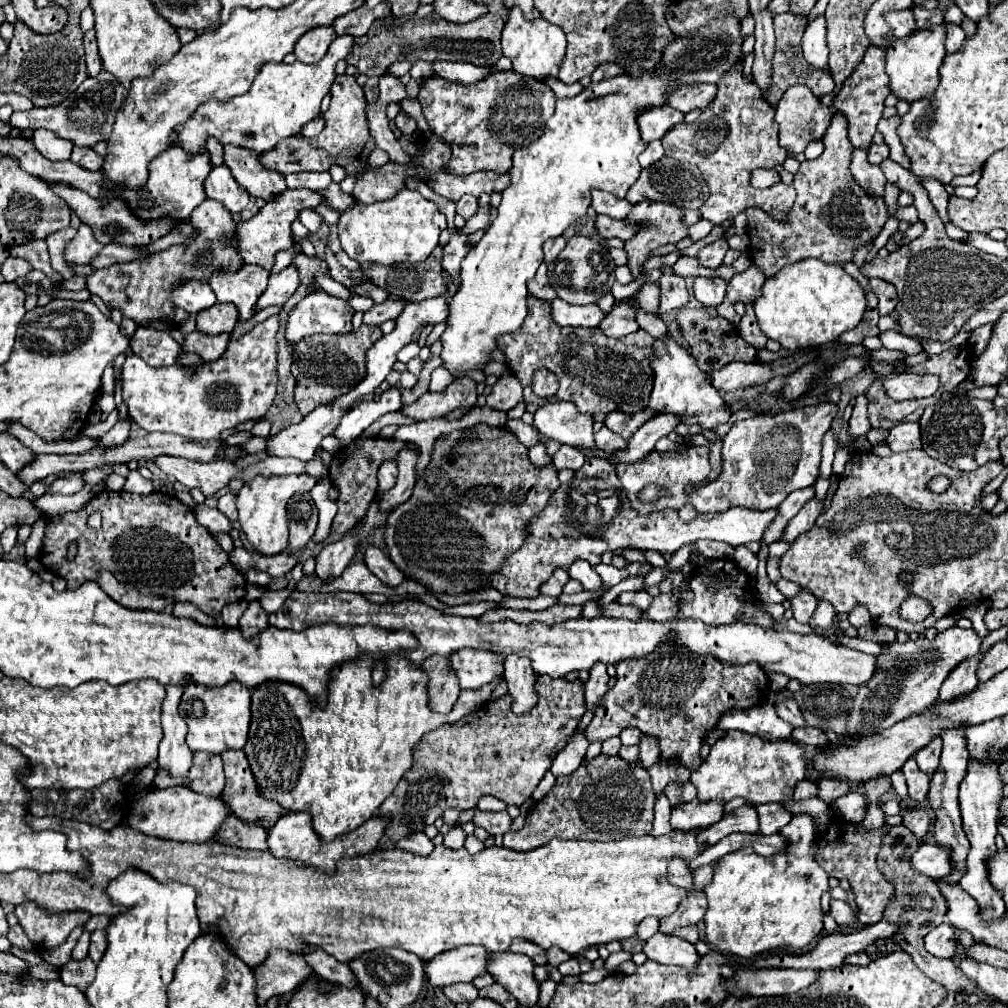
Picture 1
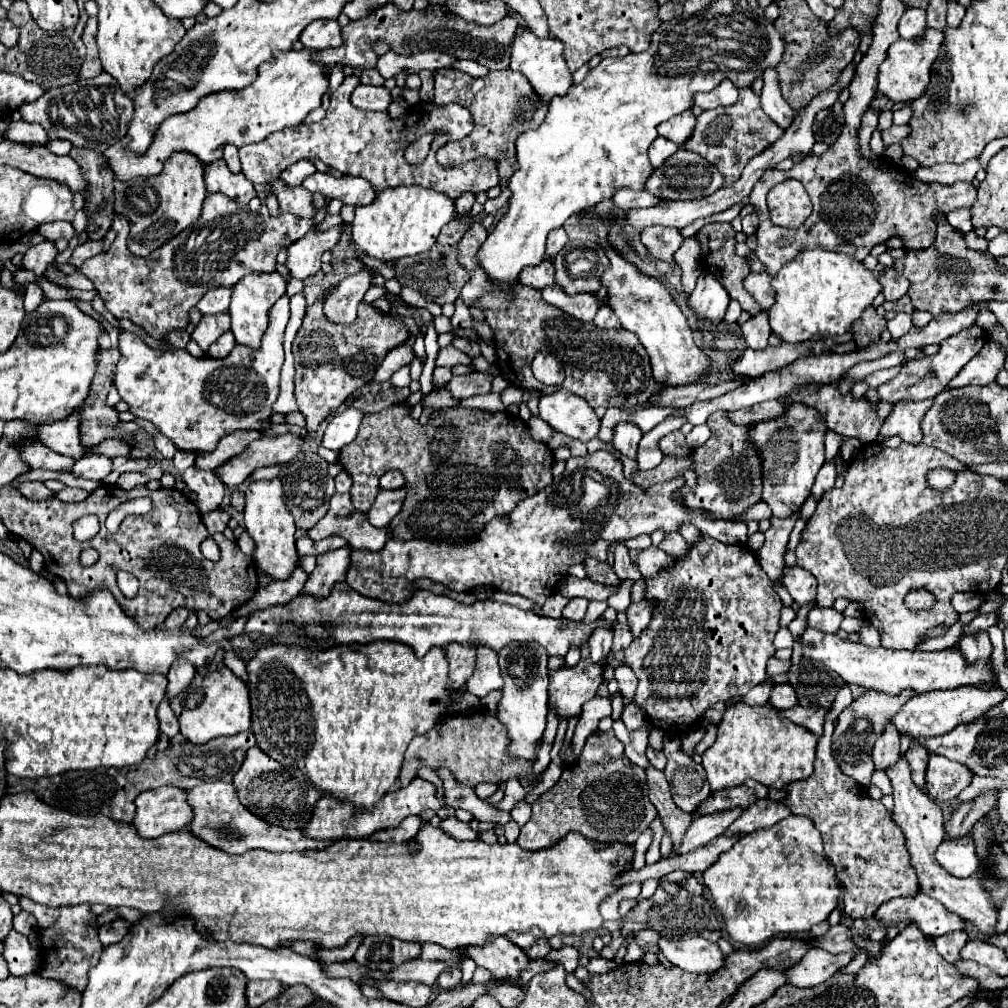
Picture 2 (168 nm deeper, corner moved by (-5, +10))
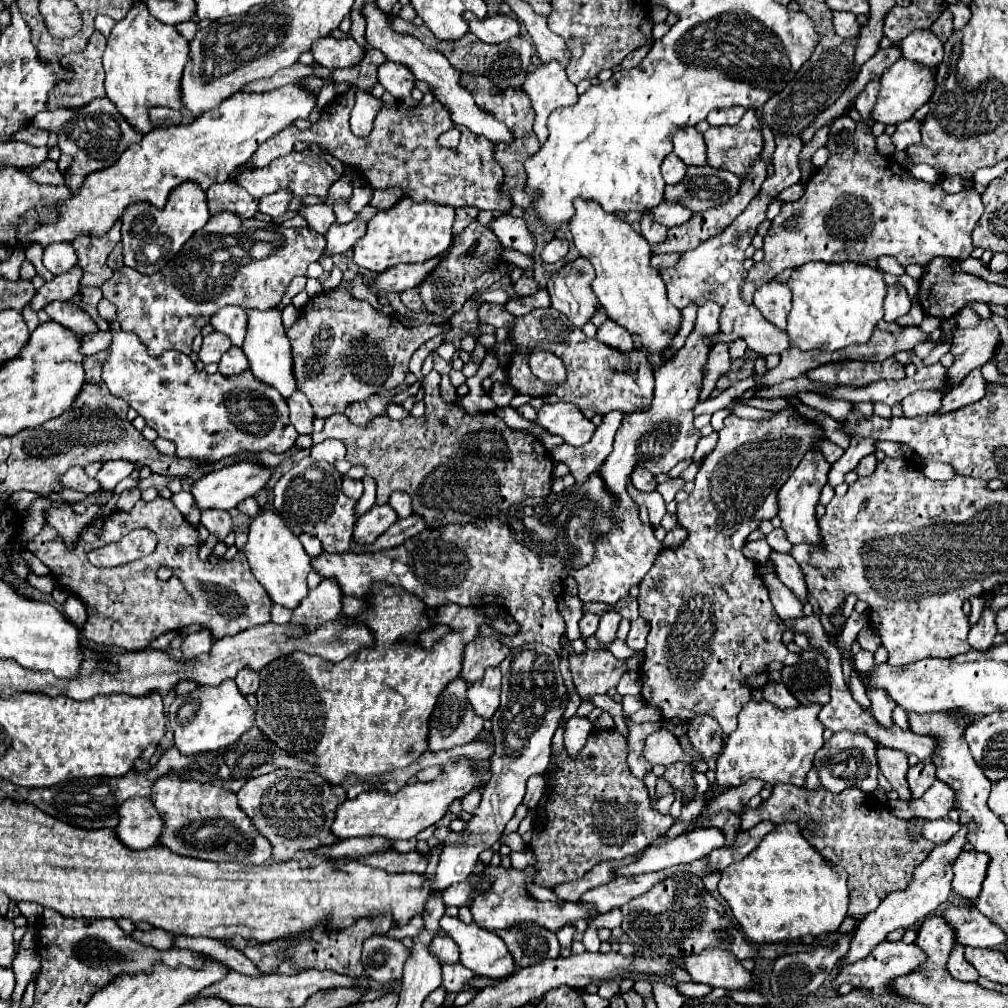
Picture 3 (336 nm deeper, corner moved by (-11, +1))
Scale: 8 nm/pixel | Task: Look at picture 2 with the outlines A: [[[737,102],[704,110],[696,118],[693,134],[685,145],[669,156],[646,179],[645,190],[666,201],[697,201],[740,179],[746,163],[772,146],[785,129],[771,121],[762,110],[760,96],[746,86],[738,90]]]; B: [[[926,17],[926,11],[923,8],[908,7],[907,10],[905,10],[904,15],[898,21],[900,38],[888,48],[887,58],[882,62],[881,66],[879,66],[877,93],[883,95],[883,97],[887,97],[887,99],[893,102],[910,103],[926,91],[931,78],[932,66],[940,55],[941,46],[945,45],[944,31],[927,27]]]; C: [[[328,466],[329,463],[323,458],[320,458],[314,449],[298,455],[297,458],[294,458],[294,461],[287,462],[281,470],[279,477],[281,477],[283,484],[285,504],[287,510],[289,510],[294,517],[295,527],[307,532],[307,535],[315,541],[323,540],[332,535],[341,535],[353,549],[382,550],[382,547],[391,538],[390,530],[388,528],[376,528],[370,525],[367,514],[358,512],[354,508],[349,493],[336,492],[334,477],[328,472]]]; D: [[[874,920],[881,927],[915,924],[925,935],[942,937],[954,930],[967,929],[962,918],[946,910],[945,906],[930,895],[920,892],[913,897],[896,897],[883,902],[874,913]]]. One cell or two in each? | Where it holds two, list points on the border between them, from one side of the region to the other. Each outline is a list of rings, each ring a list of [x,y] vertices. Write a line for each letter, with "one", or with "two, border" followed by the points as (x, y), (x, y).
A: two, border (682, 148), (699, 153), (709, 161), (724, 179), (722, 181), (723, 186)
B: two, border (927, 27), (923, 34), (918, 37), (912, 39), (900, 38)
C: two, border (336, 492), (329, 500), (328, 509), (324, 516), (307, 533)
D: one

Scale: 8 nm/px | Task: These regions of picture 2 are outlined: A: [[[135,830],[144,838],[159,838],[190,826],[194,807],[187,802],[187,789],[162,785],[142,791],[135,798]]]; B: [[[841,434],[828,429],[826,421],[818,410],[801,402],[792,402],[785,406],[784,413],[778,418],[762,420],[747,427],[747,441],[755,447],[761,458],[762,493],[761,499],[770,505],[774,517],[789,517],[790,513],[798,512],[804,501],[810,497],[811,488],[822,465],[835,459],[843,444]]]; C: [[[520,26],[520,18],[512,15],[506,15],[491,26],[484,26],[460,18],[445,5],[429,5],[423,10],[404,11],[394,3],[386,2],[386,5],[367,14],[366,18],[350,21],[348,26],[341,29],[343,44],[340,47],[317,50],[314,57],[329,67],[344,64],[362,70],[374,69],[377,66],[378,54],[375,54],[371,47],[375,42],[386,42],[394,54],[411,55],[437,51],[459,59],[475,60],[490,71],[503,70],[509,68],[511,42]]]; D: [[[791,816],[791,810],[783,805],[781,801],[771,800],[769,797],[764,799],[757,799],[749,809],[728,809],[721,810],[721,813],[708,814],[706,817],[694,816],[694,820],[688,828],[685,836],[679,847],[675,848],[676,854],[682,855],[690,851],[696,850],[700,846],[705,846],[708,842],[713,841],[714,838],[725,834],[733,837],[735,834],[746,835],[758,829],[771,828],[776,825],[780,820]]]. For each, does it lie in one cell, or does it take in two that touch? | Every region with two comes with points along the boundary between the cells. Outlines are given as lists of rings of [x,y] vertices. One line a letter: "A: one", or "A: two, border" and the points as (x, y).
A: one
B: two, border (828, 429), (824, 436), (825, 462)
C: one
D: two, border (744, 809), (734, 821), (724, 833)

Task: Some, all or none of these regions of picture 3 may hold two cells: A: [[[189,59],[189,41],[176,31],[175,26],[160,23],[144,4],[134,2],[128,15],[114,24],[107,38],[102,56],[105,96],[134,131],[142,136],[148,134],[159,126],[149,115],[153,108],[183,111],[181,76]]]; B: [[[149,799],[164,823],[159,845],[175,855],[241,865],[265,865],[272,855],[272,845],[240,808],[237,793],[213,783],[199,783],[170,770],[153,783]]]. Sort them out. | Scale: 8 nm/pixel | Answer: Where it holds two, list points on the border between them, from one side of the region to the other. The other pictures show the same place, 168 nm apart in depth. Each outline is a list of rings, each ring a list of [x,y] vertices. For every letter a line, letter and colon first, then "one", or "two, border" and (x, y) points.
A: one
B: one

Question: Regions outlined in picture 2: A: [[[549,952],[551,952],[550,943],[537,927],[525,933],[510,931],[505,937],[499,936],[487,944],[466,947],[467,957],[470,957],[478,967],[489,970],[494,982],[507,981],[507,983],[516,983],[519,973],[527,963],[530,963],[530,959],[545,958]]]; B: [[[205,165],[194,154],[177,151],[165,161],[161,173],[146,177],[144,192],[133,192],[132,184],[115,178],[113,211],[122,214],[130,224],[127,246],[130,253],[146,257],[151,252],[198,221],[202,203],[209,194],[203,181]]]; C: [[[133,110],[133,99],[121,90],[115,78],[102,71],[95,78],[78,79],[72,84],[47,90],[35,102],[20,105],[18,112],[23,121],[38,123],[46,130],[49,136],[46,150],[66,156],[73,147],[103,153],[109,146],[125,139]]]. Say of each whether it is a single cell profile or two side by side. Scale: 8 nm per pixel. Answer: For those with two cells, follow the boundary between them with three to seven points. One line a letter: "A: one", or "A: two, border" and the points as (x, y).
A: two, border (504, 937), (507, 937), (514, 943), (529, 959)
B: one
C: two, border (49, 139), (58, 137), (67, 140), (73, 146)

